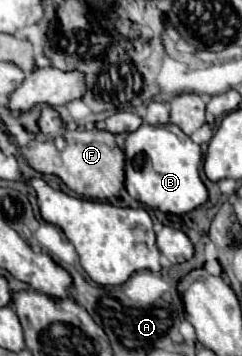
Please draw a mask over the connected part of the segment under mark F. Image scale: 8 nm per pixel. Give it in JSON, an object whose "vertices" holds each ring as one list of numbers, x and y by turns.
{"vertices":[[44,109,44,115,40,119,40,129,46,137,52,137,58,131,62,131,66,147,56,149,52,141,38,141,38,139,30,141,30,145,20,151,36,171,58,175,74,193,82,197,110,201,120,195,120,191,124,189,124,151,116,143,116,137,112,133,98,131,98,129,68,131,64,123,60,121,60,115,54,109]]}

